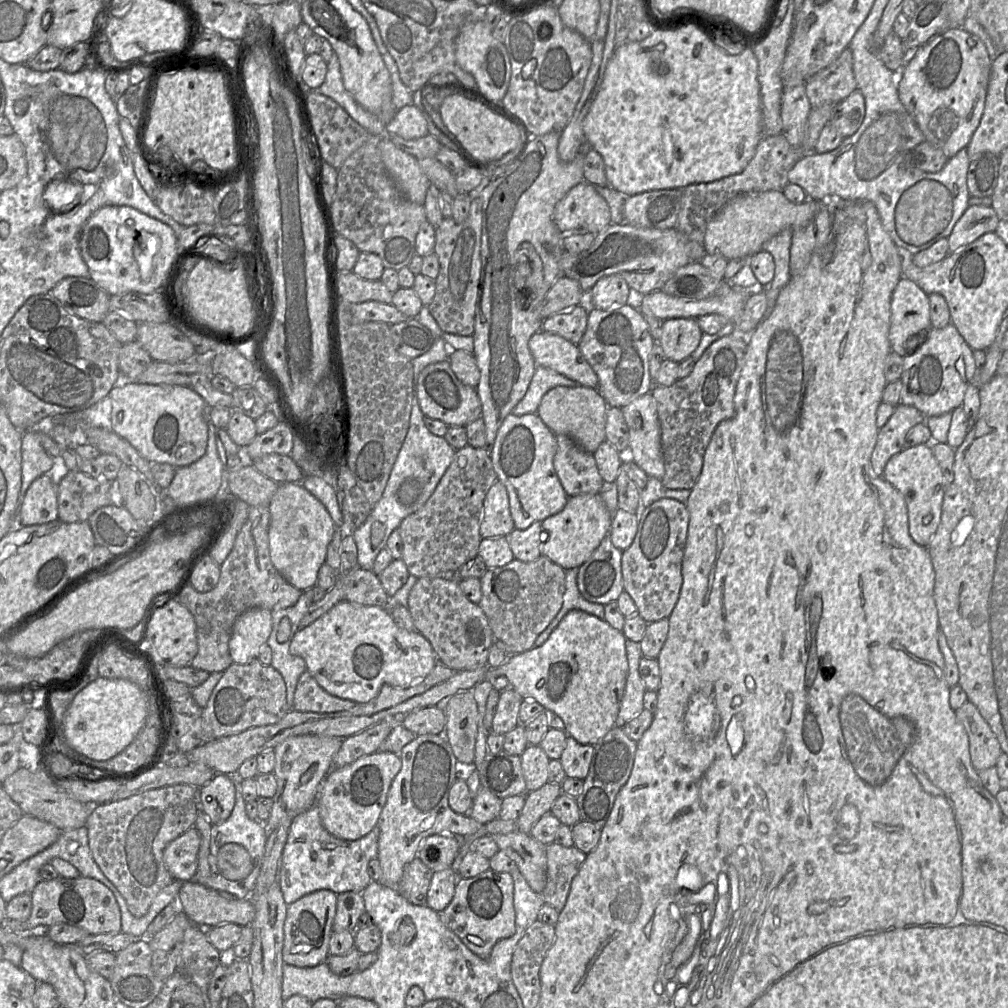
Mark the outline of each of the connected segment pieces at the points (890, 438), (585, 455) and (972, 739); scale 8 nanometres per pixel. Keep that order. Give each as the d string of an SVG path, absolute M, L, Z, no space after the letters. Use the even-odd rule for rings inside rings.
M899 403L887 423L879 429L877 441L871 454L871 467L877 476L882 476L888 460L904 449L909 431L927 417L913 406Z
M556 435L554 468L569 497L600 494L606 487L594 455L581 448L571 437Z
M966 702L955 711L969 738L969 752L977 772L994 767L1002 753L1000 743L977 707Z

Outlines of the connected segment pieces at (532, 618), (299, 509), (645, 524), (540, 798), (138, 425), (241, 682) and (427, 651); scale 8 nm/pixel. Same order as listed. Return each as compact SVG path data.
M542 554L532 562L523 562L514 558L503 566L486 567L480 577L480 585L481 599L478 605L487 617L494 641L501 641L505 645L506 653L513 655L534 648L532 646L537 636L561 608L565 589L565 570Z
M279 483L269 504L268 526L270 559L278 573L299 590L313 588L318 571L326 561L327 547L336 530L330 513L300 483Z
M661 498L639 515L637 532L631 545L622 552L623 590L637 607L637 614L647 623L668 618L678 601L682 586L682 560L689 524L684 503Z
M551 782L534 791L526 792L524 806L516 820L516 830L529 834L538 820L551 811L552 805L561 793L561 784Z
M120 373L117 383L108 394L112 403L113 431L127 440L150 463L169 463L182 467L200 459L208 444L208 425L204 418L205 400L189 386L146 384L124 377Z
M258 658L247 664L232 663L214 687L206 706L202 710L202 743L239 734L247 729L275 724L288 712L286 685L282 675L271 665L262 664Z
M345 599L308 626L299 629L294 634L289 650L291 654L304 659L307 671L325 691L355 703L374 699L384 685L408 688L426 677L438 662L430 642L416 629L409 631L397 625L388 609L354 604Z

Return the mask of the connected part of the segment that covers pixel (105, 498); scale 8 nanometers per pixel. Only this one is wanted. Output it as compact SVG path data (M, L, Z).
M69 470L57 485L58 520L65 523L87 521L97 509L111 504L111 480Z

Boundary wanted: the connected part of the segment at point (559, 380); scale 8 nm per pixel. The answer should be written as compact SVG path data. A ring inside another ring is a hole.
M537 366L524 397L511 413L516 416L536 413L543 396L558 386L575 387L578 383L552 369Z

